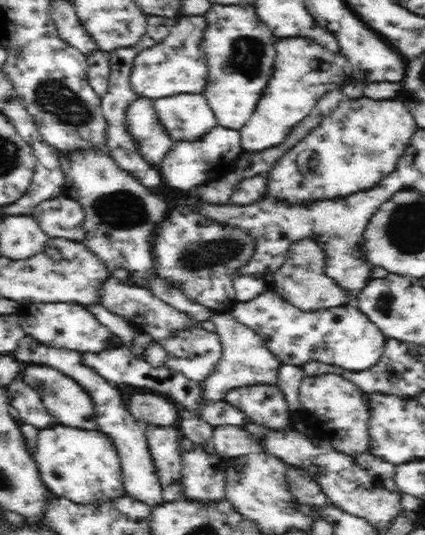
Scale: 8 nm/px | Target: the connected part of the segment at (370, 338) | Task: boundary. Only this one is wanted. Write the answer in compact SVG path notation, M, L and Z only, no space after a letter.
M271 288L253 300L238 301L229 312L257 331L267 348L285 365L303 366L317 360L347 370L367 370L379 362L387 339L355 303L305 312Z

